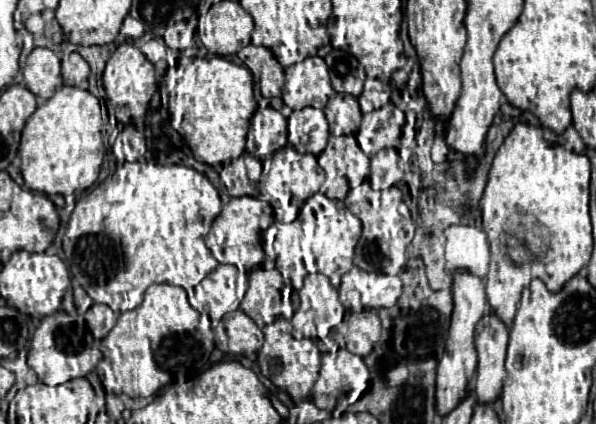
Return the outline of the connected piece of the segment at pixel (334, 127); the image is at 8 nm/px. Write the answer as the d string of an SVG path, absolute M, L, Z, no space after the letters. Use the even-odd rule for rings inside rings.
M338 94L328 100L324 114L330 122L330 130L334 136L356 134L360 128L362 112L358 100L350 94Z

